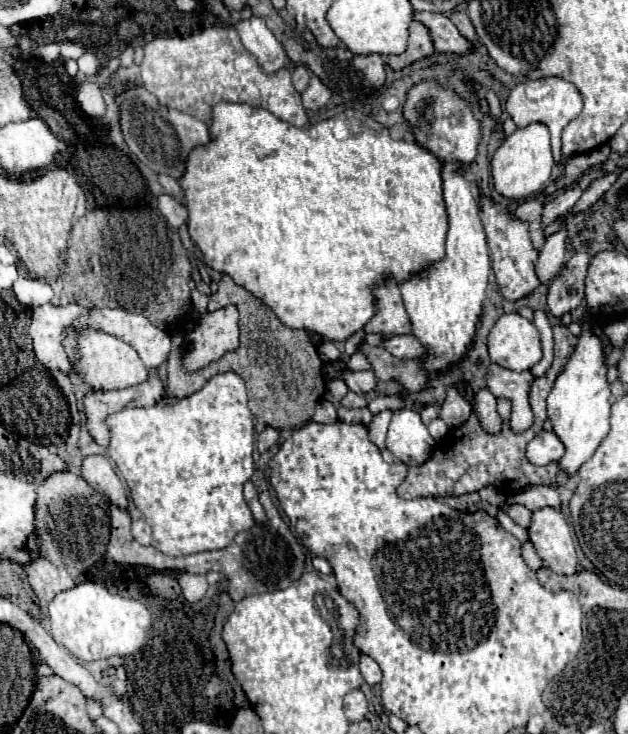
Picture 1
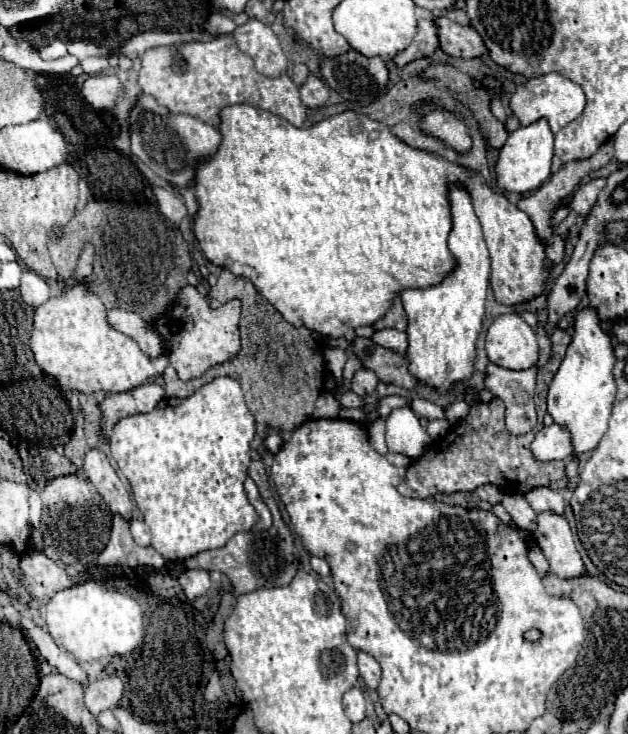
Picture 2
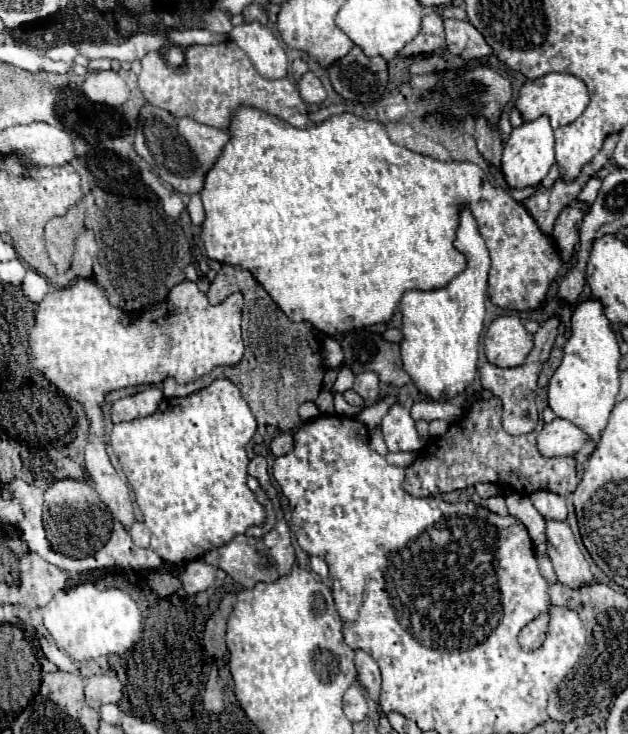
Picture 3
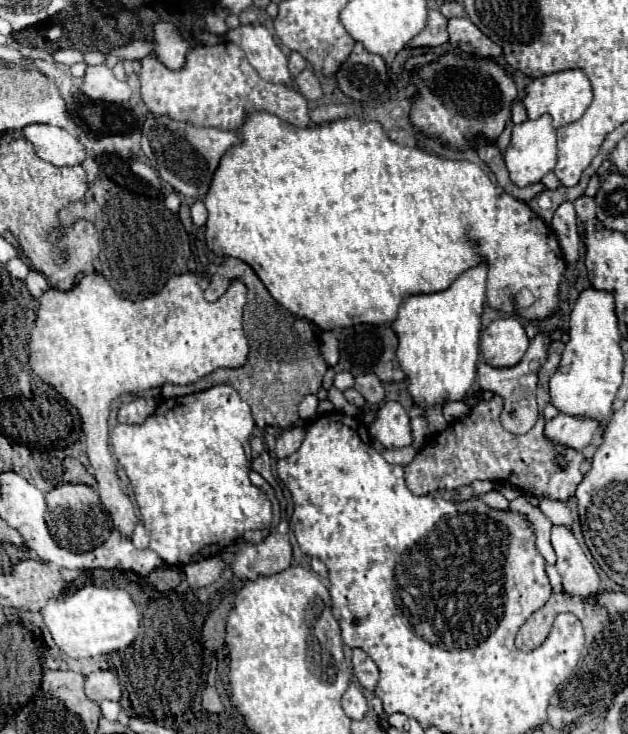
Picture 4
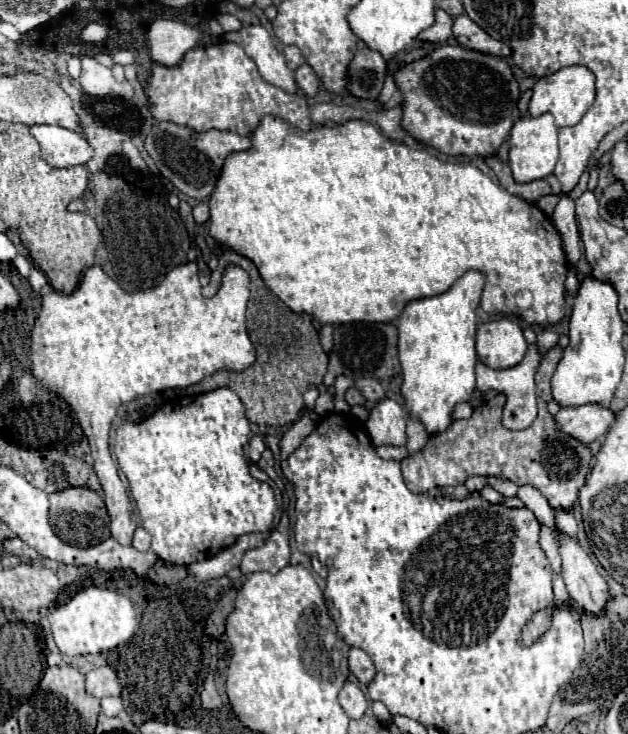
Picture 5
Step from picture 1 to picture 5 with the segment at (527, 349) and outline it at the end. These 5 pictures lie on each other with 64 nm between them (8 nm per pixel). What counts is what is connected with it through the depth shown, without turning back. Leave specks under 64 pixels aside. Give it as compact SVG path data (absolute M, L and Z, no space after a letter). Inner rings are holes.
M508 318L478 324L476 328L476 352L482 364L504 370L520 364L526 354L526 340L516 322Z

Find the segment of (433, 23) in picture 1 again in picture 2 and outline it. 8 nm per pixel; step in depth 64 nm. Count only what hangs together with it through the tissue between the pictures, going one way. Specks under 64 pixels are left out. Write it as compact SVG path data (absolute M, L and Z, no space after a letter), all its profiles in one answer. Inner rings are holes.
M446 16L436 18L436 24L440 34L440 48L446 54L456 58L478 58L486 52L480 34L472 26L462 26Z

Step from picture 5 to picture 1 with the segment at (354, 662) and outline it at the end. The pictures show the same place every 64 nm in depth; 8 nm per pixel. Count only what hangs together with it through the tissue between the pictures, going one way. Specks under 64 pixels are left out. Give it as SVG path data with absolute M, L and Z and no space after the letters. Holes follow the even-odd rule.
M366 654L360 656L360 672L362 672L366 684L370 684L370 686L376 686L376 684L382 680L382 670L380 670L380 666L376 664L376 660L372 660L372 658L366 656Z

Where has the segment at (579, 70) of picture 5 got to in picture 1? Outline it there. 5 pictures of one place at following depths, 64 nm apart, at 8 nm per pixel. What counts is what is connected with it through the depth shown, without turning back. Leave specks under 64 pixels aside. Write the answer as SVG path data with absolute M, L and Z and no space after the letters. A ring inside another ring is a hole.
M550 76L550 78L540 78L540 80L526 80L518 86L514 86L508 100L506 100L506 110L518 128L524 128L532 122L546 124L552 134L554 162L560 164L560 134L562 134L564 126L582 112L582 104L584 102L582 102L580 90L572 82L558 78L558 76Z

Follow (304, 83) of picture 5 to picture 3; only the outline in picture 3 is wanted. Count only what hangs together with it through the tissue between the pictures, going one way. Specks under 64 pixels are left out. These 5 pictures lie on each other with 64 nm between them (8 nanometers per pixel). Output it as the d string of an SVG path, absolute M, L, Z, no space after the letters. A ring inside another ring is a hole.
M306 72L300 80L298 80L298 90L300 90L300 96L306 104L320 104L324 102L326 98L326 90L322 86L322 82L318 80L316 74L312 72Z

